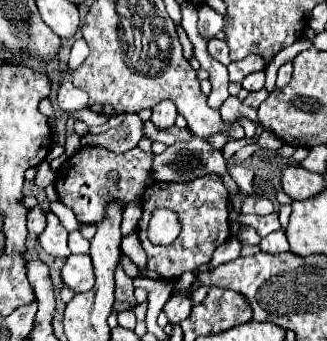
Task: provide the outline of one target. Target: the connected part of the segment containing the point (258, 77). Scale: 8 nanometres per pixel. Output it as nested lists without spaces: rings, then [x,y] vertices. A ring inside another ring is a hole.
[[[256,71],[256,73],[252,73],[250,77],[246,77],[242,81],[242,87],[248,89],[248,91],[258,91],[258,89],[264,87],[264,79],[266,79],[266,73],[264,71]]]

